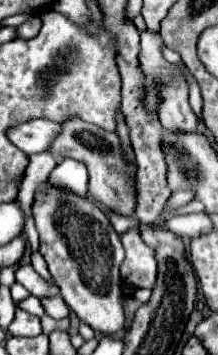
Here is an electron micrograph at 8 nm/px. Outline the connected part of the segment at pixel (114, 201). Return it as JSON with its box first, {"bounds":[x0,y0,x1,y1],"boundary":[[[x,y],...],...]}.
{"bounds":[51,117,135,215],"boundary":[[[67,117],[67,121],[61,123],[59,137],[51,141],[53,155],[57,157],[71,157],[77,161],[83,161],[89,171],[89,191],[95,199],[99,199],[103,205],[107,205],[111,211],[117,211],[121,215],[133,215],[135,211],[135,175],[133,181],[127,181],[125,177],[125,163],[119,149],[119,139],[115,133],[109,133],[97,125],[79,121],[79,117]]]}

